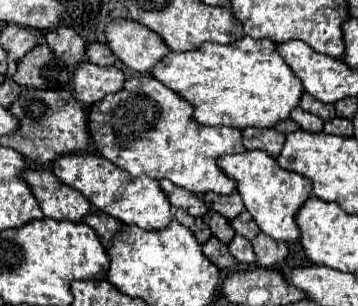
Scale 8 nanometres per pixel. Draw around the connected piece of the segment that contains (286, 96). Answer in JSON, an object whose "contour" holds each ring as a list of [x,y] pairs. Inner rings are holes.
{"contour":[[[243,37],[231,45],[203,43],[197,49],[185,53],[167,53],[159,65],[151,69],[151,77],[161,81],[165,87],[175,91],[187,103],[193,105],[193,121],[199,125],[225,125],[225,127],[275,127],[277,121],[289,119],[291,109],[299,105],[299,97],[303,95],[303,85],[299,79],[287,69],[287,63],[279,59],[275,43],[269,39],[253,39]]]}

